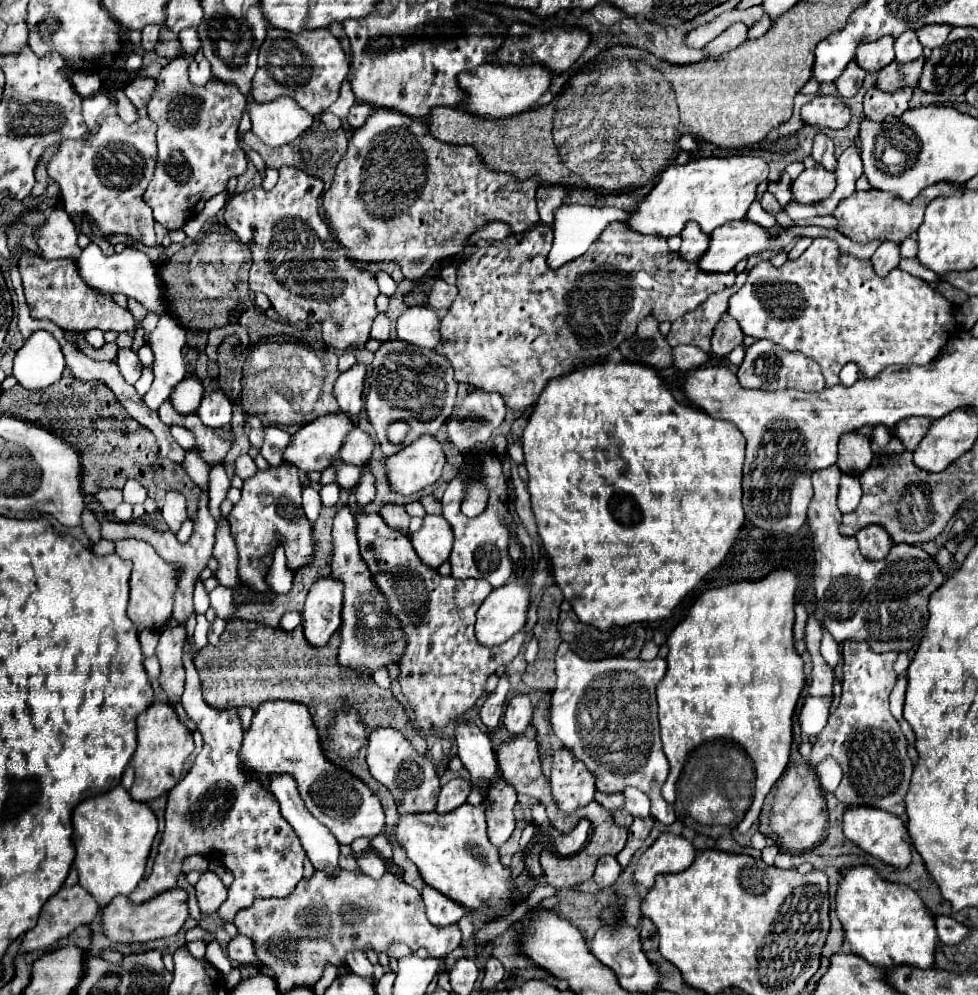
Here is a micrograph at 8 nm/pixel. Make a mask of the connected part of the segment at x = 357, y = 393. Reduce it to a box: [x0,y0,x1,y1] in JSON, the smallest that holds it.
[334,363,366,419]

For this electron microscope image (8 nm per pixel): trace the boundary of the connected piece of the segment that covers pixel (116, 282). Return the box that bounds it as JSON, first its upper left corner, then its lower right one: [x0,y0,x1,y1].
[76,243,168,315]

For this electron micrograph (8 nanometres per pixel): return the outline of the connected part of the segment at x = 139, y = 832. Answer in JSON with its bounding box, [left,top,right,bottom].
[72,785,158,905]

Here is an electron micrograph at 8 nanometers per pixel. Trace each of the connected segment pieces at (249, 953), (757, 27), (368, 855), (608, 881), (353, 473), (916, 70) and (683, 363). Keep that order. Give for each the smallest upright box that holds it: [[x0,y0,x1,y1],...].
[[228,935,258,963],[748,15,772,39],[356,851,384,879],[594,855,622,887],[332,459,360,489],[876,59,924,91],[672,345,708,371]]

